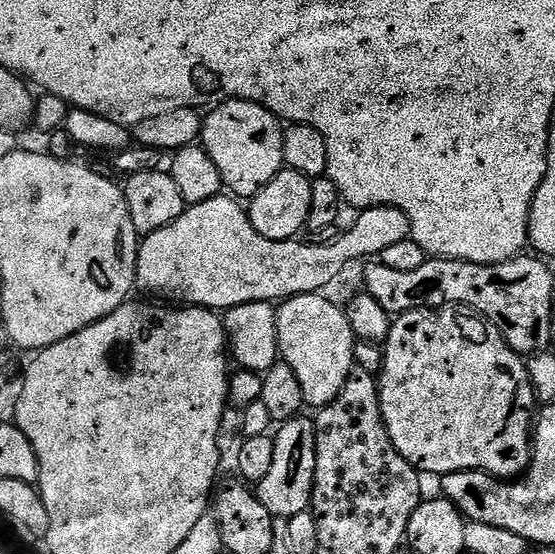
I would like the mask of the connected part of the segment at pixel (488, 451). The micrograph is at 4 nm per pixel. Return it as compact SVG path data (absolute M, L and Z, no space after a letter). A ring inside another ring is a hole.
M450 308L409 310L391 321L378 378L388 436L396 452L423 475L483 470L494 478L517 479L530 467L532 427L536 422L536 395L527 363L489 322L478 316L458 319L453 312Z

